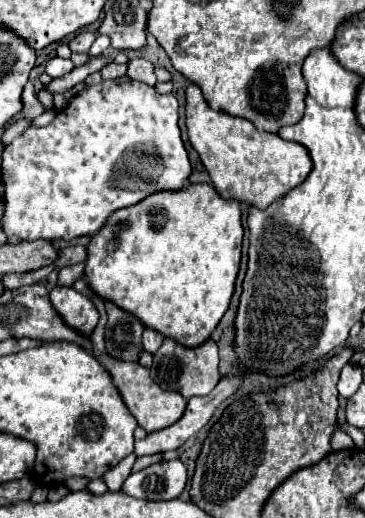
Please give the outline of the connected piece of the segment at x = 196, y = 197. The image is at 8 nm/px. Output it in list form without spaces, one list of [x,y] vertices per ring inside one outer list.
[[[189,184],[189,186],[181,188],[181,190],[161,190],[161,192],[155,192],[155,194],[147,196],[147,198],[143,198],[135,206],[121,208],[121,210],[117,210],[117,212],[113,212],[109,216],[105,226],[91,238],[91,242],[87,246],[89,256],[87,256],[85,276],[87,276],[89,286],[93,288],[93,292],[97,292],[101,298],[109,298],[117,306],[125,308],[127,312],[133,312],[145,326],[161,332],[163,336],[173,338],[183,346],[195,348],[195,346],[203,344],[211,336],[211,332],[219,324],[221,316],[229,308],[229,302],[231,302],[231,296],[233,296],[233,290],[235,290],[235,278],[237,278],[237,272],[239,272],[241,242],[243,242],[243,224],[241,224],[241,204],[237,200],[223,200],[211,184]]]

